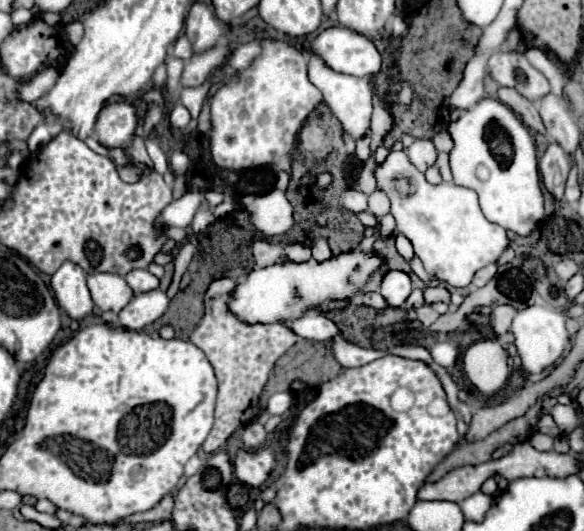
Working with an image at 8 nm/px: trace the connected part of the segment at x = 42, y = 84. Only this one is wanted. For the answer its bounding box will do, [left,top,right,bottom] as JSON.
[18,66,60,104]

